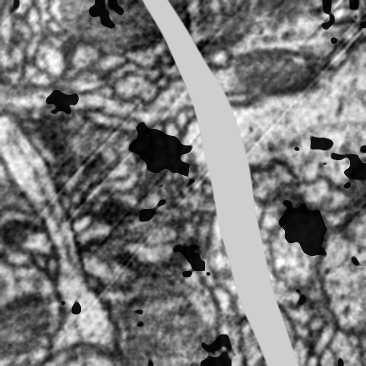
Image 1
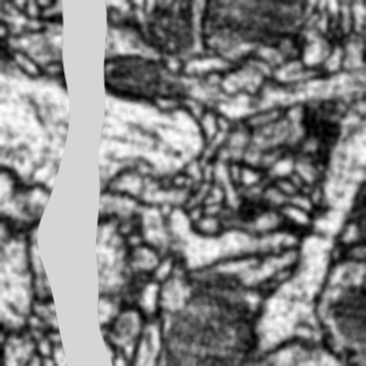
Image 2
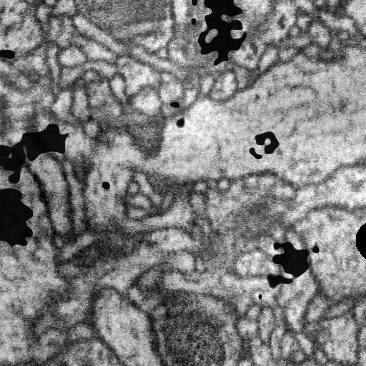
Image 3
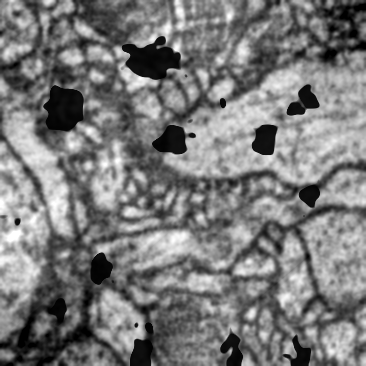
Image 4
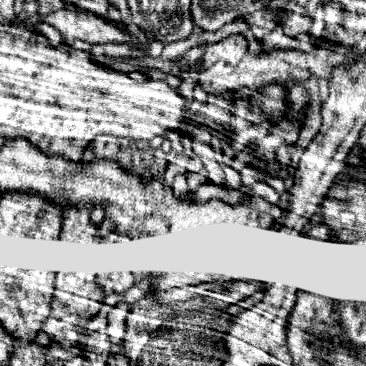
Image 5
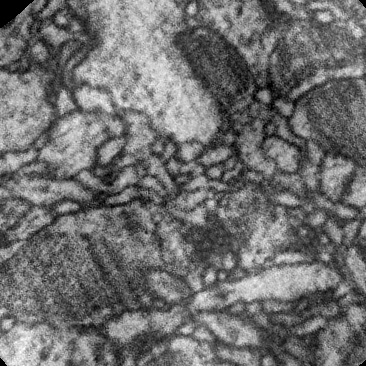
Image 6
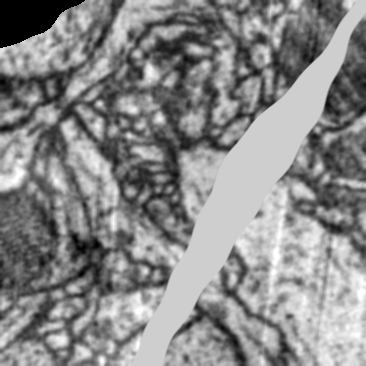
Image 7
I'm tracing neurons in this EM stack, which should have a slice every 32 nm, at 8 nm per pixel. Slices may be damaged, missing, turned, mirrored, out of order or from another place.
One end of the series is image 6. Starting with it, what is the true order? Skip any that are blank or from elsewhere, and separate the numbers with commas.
6, 1, 2, 5, 7, 4, 3

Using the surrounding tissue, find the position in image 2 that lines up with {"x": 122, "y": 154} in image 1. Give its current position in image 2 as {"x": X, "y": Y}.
{"x": 256, "y": 149}

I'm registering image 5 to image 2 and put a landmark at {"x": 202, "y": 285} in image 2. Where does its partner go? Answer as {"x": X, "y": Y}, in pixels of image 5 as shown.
{"x": 179, "y": 303}

